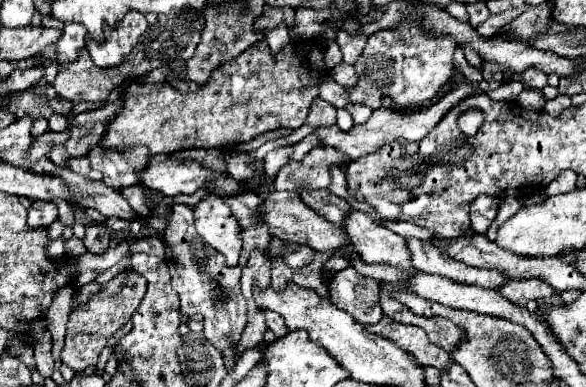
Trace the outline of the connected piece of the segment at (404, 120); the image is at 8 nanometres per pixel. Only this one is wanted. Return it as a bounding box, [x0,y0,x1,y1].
[316,85,476,161]

